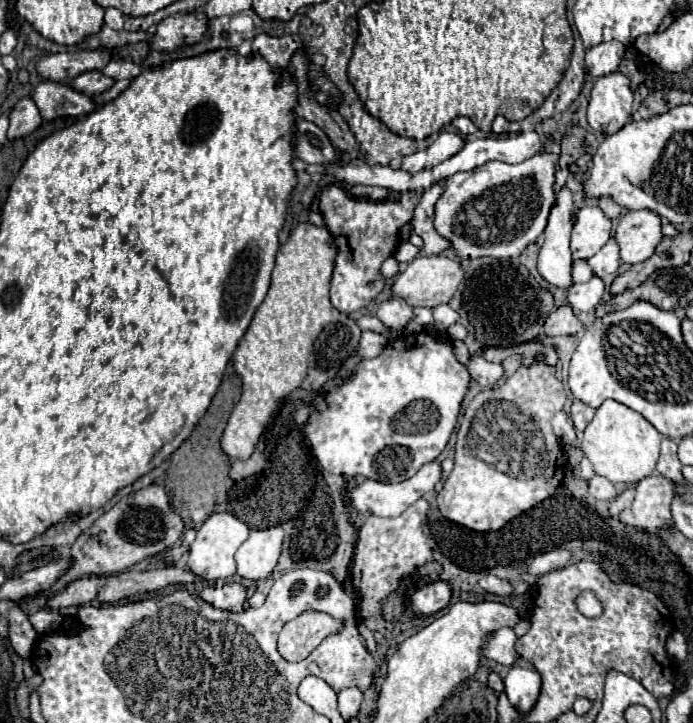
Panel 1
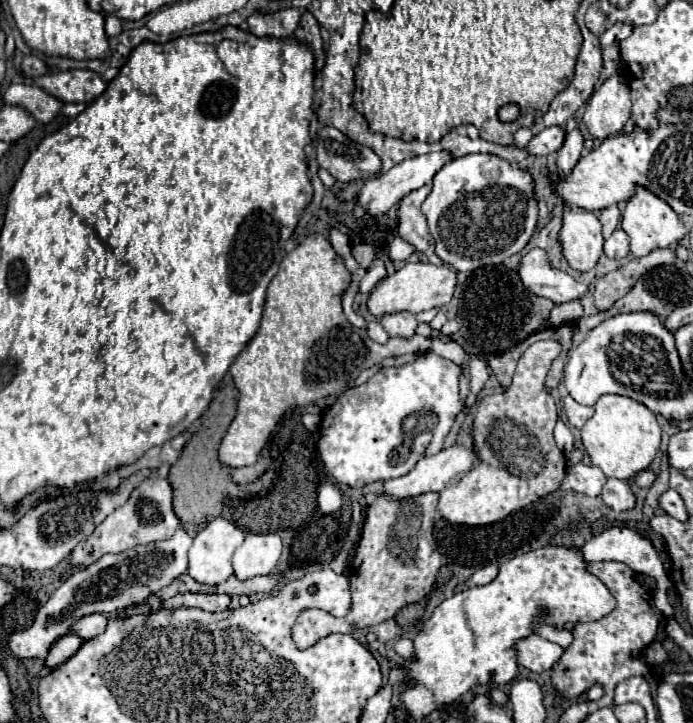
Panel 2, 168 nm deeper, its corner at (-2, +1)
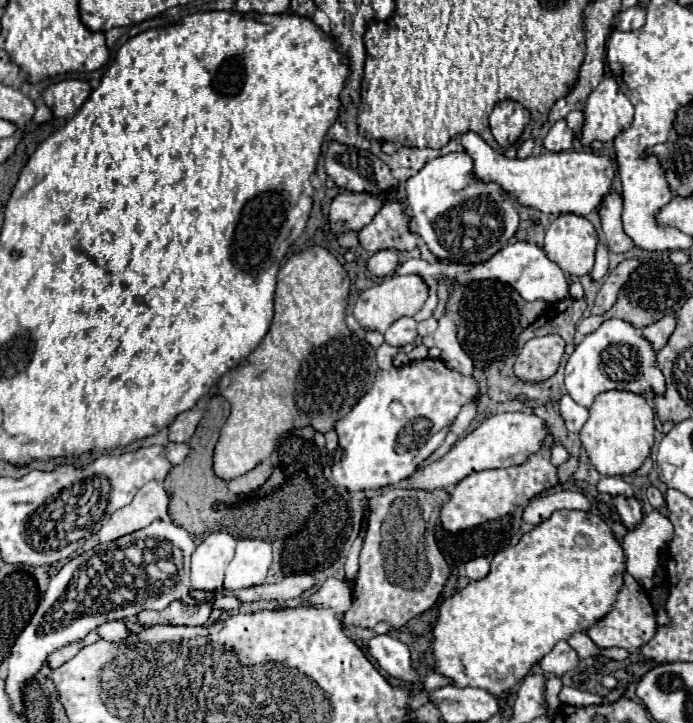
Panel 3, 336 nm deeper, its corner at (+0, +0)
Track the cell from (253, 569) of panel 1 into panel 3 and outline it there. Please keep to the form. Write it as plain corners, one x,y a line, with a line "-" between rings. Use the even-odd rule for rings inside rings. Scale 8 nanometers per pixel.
237,540
237,550
227,566
223,588
241,590
263,584
271,566
271,544
265,540

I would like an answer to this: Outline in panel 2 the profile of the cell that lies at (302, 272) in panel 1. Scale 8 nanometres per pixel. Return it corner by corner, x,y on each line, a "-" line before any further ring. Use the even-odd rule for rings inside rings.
319,233
307,235
303,243
283,257
277,275
267,287
259,331
229,369
239,389
239,403
237,415
219,445
221,463
229,467
253,465
279,417
289,407
317,403
325,409
333,405
361,371
387,357
435,351
457,365
465,363
467,353
455,341
431,341
421,335
411,339
391,337
385,345
371,341
365,329
347,323
341,309
341,293
349,283
351,273
343,257

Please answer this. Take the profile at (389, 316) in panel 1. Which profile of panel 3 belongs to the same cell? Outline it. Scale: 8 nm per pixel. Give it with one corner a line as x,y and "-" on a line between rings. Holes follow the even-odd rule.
399,318
385,332
385,344
389,346
407,346
417,338
417,322
415,318

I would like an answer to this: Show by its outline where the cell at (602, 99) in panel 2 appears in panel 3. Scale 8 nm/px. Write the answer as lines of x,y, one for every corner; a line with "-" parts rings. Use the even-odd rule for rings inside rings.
603,78
585,104
585,124
579,144
587,148
593,140
611,142
633,122
633,104
613,78

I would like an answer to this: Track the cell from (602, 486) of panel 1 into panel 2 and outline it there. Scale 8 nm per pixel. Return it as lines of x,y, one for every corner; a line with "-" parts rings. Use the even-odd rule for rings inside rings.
607,479
601,499
607,507
615,511
625,511
625,509
635,507
635,495
631,487
627,485
627,481
619,481
619,479

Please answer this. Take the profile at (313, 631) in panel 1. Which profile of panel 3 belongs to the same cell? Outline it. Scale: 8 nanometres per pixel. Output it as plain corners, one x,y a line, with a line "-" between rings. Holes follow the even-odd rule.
387,488
383,494
373,496
369,500
371,506
369,526
359,558
361,568
355,578
353,604
345,612
347,626
373,628
379,622
389,622
393,628
403,628
411,618
423,614
437,602
449,578
449,564
445,562
443,554
437,548
435,522
447,500
449,494
445,490
405,490
405,488

